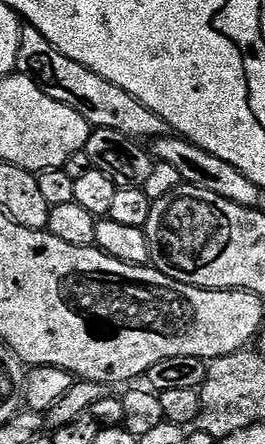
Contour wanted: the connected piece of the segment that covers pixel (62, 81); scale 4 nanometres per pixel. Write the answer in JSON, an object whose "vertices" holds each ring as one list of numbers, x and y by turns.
{"vertices":[[25,25,21,32,23,41,19,41,17,71,31,77,31,81,35,81,47,97,75,109,75,113,83,116,90,128,119,129,119,133,127,133,138,141,152,141,170,134,167,121,163,121,159,113,151,113,147,105,131,97,131,93,119,89,119,85,111,85,111,81,99,77,99,73,91,73,91,69,79,65,79,61,71,61,71,57,59,53,59,49,55,49,55,45,39,33,39,29]]}

